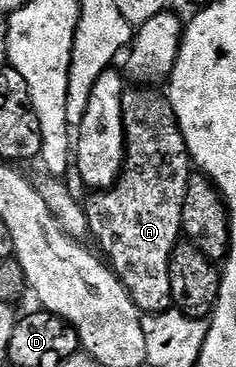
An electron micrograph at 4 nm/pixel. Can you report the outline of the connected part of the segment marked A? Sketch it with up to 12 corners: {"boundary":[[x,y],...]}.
{"boundary":[[123,91],[127,148],[85,202],[140,313],[172,307],[193,163],[166,93]]}

